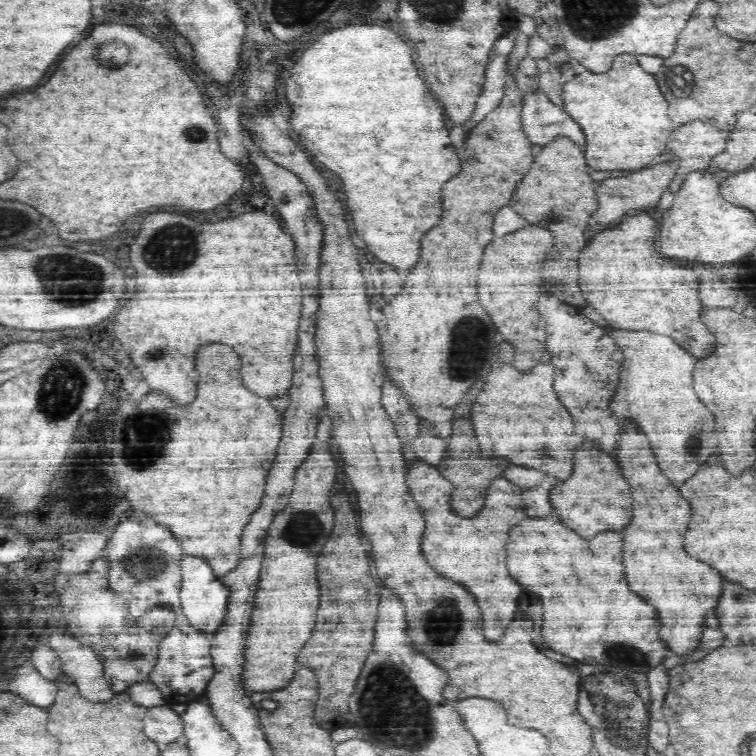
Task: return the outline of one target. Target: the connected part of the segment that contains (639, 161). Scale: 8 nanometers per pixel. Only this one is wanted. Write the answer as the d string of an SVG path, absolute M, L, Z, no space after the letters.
M634 53L618 54L611 67L602 73L588 69L580 74L577 73L572 80L565 82L562 99L564 99L564 110L580 123L588 136L586 138L588 146L584 150L586 162L598 170L622 168L622 170L635 171L647 167L656 156L666 152L666 142L668 142L670 134L676 130L668 116L670 104L662 96L662 92L656 84L655 73L646 71Z

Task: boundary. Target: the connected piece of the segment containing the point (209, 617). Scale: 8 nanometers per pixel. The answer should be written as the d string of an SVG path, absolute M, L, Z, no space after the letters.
M182 556L182 590L180 590L180 599L184 614L190 619L192 625L206 631L210 634L222 624L227 602L230 596L230 587L224 583L220 576L216 576L212 563L206 558L196 558L196 556Z

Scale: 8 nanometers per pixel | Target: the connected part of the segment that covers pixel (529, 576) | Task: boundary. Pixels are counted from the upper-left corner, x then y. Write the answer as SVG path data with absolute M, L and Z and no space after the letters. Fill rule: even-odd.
M532 518L522 520L512 532L508 542L508 570L514 580L528 586L534 594L538 594L544 602L546 624L542 628L542 636L546 644L558 652L568 654L586 664L604 664L610 668L628 668L635 674L648 674L653 668L661 667L668 656L668 644L662 640L662 620L656 606L648 604L642 596L630 590L630 584L624 576L622 564L622 536L616 530L604 530L594 538L584 538L578 532L560 524L558 518ZM540 546L556 546L562 548L562 554L550 552L550 548L542 550Z

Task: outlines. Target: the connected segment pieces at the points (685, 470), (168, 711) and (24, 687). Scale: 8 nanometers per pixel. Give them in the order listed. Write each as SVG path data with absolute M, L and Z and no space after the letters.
M608 326L605 331L623 354L618 374L622 380L616 382L616 388L610 395L610 407L615 414L622 414L618 416L620 418L630 414L630 418L638 418L638 422L642 422L642 430L650 434L652 450L666 476L674 480L690 478L690 474L696 474L708 456L718 452L716 418L692 388L692 366L698 358L670 336Z
M164 704L150 707L143 720L145 733L158 744L176 741L184 733L184 719L182 717L173 710L172 705Z
M24 662L24 666L16 672L10 690L14 690L31 705L44 709L52 706L57 697L55 681L45 678L32 662Z

